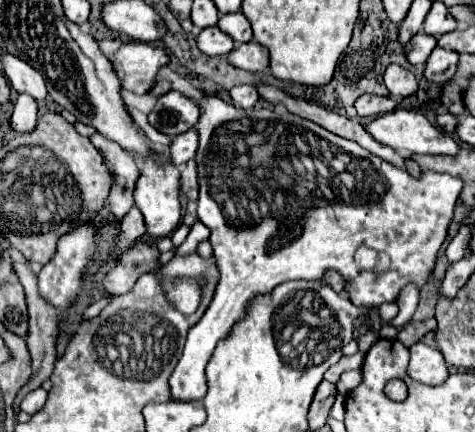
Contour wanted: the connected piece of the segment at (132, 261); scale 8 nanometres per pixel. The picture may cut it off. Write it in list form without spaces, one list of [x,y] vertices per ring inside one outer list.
[[[142,242],[136,244],[120,258],[120,266],[112,268],[106,274],[104,288],[114,296],[126,294],[134,286],[138,276],[142,276],[148,270],[158,270],[158,256],[160,252],[156,250],[156,246],[148,246]]]

